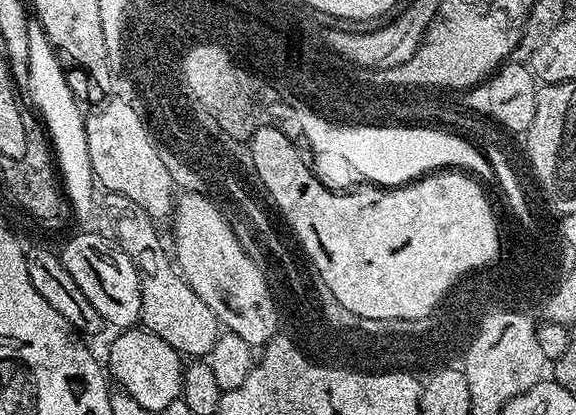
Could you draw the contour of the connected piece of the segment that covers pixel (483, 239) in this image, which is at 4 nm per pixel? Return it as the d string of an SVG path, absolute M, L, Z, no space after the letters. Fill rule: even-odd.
M261 131L257 135L257 148L255 153L255 165L258 170L258 177L262 179L262 184L267 185L267 189L275 196L275 202L281 203L283 208L283 217L291 220L292 227L297 227L299 232L299 241L305 242L307 253L315 261L315 269L331 289L335 301L339 301L351 313L355 313L364 319L385 319L401 318L403 315L422 315L428 307L433 307L433 299L438 299L441 291L447 293L450 281L455 281L456 275L462 275L465 267L474 267L480 265L481 259L490 259L495 257L495 237L491 229L491 221L488 220L487 207L481 200L481 196L476 194L470 186L463 184L461 179L437 179L427 177L426 183L421 183L421 187L413 187L409 191L402 191L400 187L394 188L389 195L377 191L361 191L358 194L352 194L351 197L335 196L324 191L323 186L318 186L317 182L305 170L303 164L299 161L299 156L295 153L291 141L279 137L278 131Z

